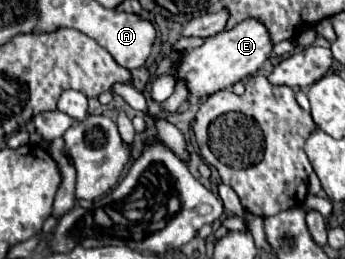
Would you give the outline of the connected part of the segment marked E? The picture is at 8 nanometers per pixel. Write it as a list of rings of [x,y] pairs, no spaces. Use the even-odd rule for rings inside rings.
[[[246,19],[236,27],[232,27],[230,31],[222,31],[206,39],[202,47],[188,51],[186,57],[180,61],[176,81],[182,81],[186,85],[192,101],[200,101],[202,97],[232,87],[236,81],[254,75],[264,65],[270,53],[272,53],[272,43],[266,27],[262,27],[262,23],[258,23],[256,19]]]

